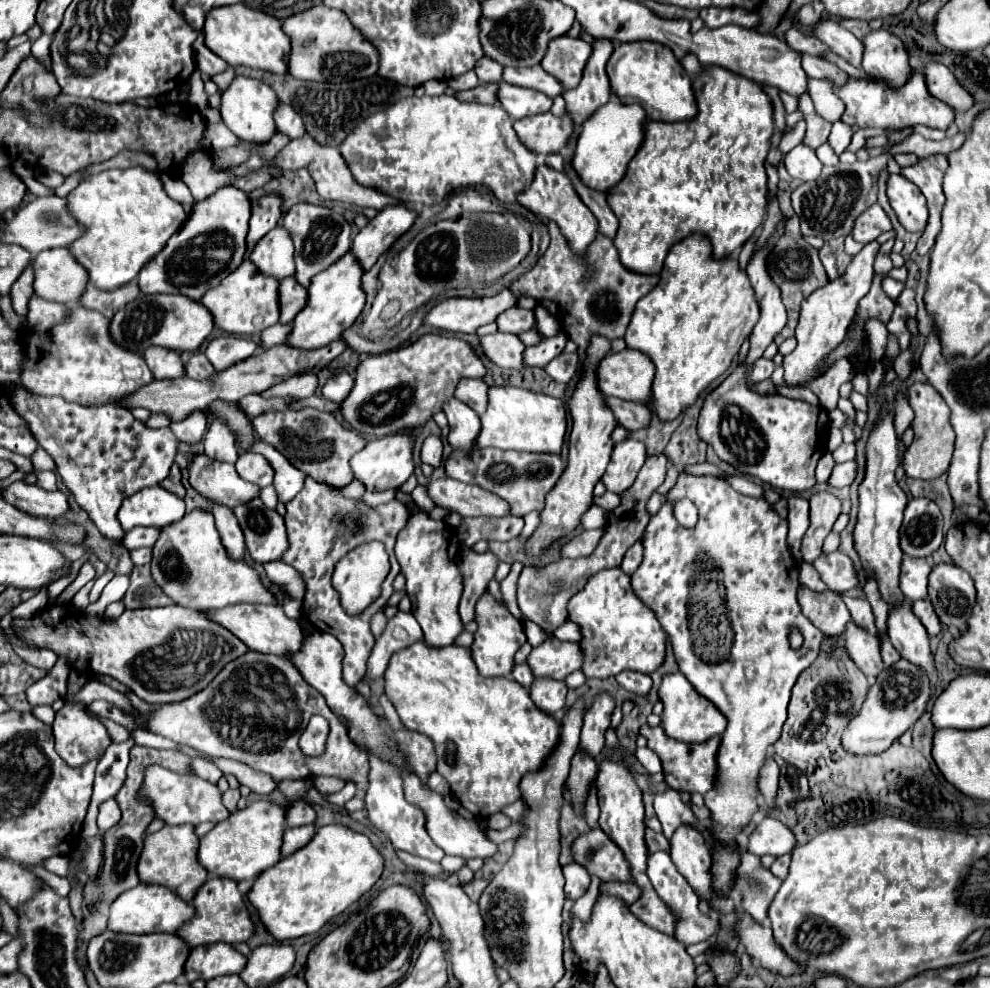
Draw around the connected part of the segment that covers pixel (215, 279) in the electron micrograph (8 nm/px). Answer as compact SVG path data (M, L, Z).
M221 188L209 198L197 202L165 248L141 268L137 276L143 294L183 294L191 300L199 300L205 290L217 286L229 272L233 272L247 250L247 222L249 222L249 198L237 188Z

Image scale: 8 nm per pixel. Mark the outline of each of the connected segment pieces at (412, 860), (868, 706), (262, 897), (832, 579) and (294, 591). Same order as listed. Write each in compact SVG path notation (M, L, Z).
M397 850L397 856L411 868L417 868L425 874L431 874L431 876L439 876L443 874L443 866L441 864L435 864L435 862L429 862L429 860L423 860L423 858L417 858L417 856L411 856L409 852L403 852L403 850Z
M901 658L893 666L885 666L877 676L875 684L869 688L861 714L849 722L843 734L845 748L853 754L885 752L911 724L919 720L919 716L925 712L929 698L931 698L929 676L917 664Z
M331 824L319 828L307 846L263 870L247 898L275 940L293 940L315 934L327 920L357 902L379 880L381 872L383 858L365 834Z
M839 550L831 554L821 554L813 564L817 566L817 572L821 574L823 582L835 592L859 586L859 576L853 560Z
M271 562L271 564L265 564L265 572L267 572L267 578L279 588L283 588L291 598L303 600L305 582L303 582L303 576L293 566L285 562Z

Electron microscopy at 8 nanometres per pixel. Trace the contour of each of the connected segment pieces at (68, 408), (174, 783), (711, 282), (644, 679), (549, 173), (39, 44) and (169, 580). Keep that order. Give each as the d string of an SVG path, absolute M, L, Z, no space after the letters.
M23 386L11 390L9 402L27 422L37 444L53 456L63 486L105 538L123 538L121 526L117 526L117 510L123 498L141 488L159 486L179 454L179 440L171 428L149 428L121 406L81 406L57 396L31 394Z
M151 766L147 770L141 794L145 794L153 802L157 818L165 820L169 826L177 826L177 824L195 826L195 824L201 824L201 822L217 824L217 822L229 818L229 814L231 814L223 806L221 792L213 782L203 780L199 776L181 776L181 774L175 774L171 770L165 770L161 766Z
M689 234L685 240L677 242L667 252L665 266L659 274L659 284L637 302L637 308L631 316L625 334L627 346L647 354L657 368L651 408L657 412L661 420L675 420L679 412L695 404L701 390L705 390L731 366L741 344L749 338L753 326L757 324L759 314L761 308L757 304L757 296L747 272L739 266L739 260L733 256L715 258L707 236Z
M625 670L625 674L617 674L615 680L617 680L619 686L623 686L625 690L629 690L629 692L633 692L633 694L637 694L637 696L643 696L643 698L645 698L645 696L651 692L651 688L653 688L651 676L647 676L647 674L633 674L633 672L629 672L629 670Z
M545 164L537 166L537 174L535 174L535 180L533 184L521 192L521 196L517 196L517 202L527 208L529 212L537 214L537 216L545 216L549 220L553 220L561 234L565 236L569 248L575 252L575 254L583 254L589 244L597 238L597 230L599 230L599 222L597 218L593 216L593 212L581 202L581 198L577 196L577 192L573 190L573 184L571 180L563 174L563 172L557 172Z
M41 34L35 42L33 42L33 48L31 48L31 52L33 52L33 56L37 56L47 68L51 68L51 58L49 58L49 44L51 44L51 38L49 38L49 34Z
M193 510L181 522L163 528L161 538L153 546L153 580L179 606L193 610L215 610L233 604L271 604L279 606L271 590L267 590L259 574L245 562L233 560L221 544L219 532L209 510Z

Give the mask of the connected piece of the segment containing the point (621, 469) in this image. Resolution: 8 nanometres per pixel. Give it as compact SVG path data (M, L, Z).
M629 438L629 440L615 444L607 472L601 478L607 490L619 494L629 484L633 484L633 478L637 476L637 470L643 466L645 458L647 458L647 448L639 440Z

